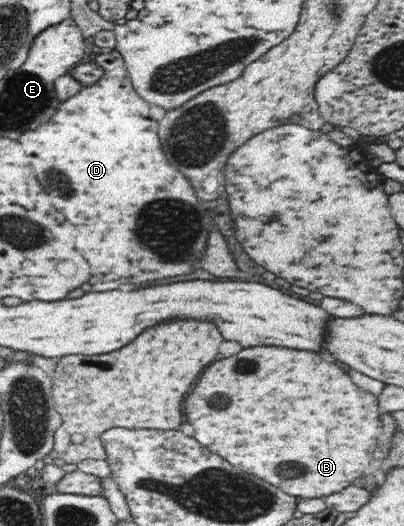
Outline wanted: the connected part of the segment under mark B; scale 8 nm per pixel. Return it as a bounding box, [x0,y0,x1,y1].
[184,347,382,500]

